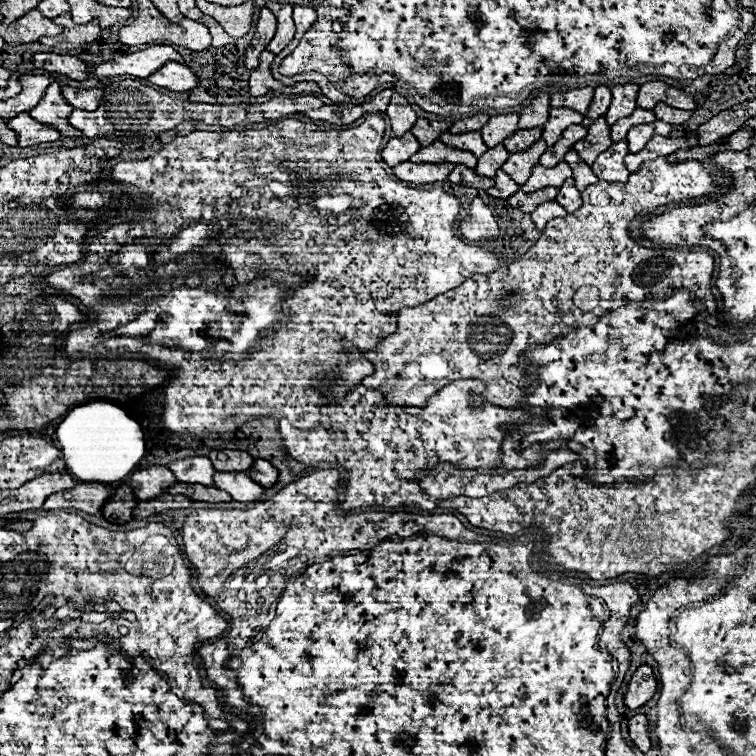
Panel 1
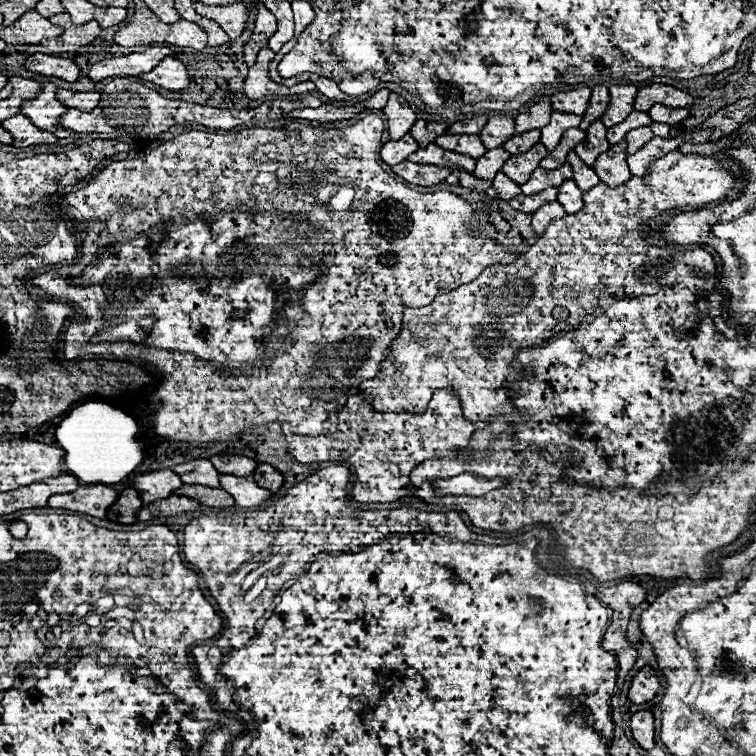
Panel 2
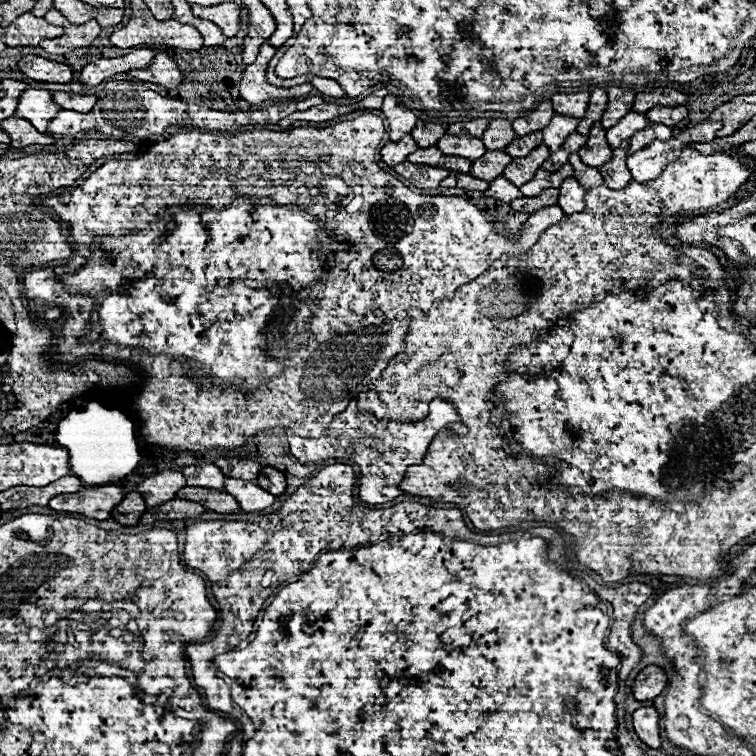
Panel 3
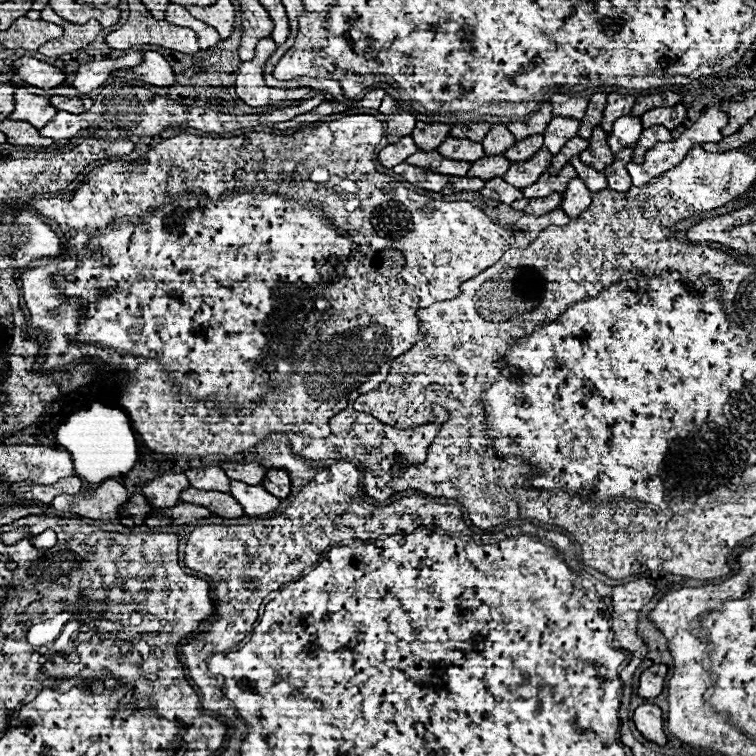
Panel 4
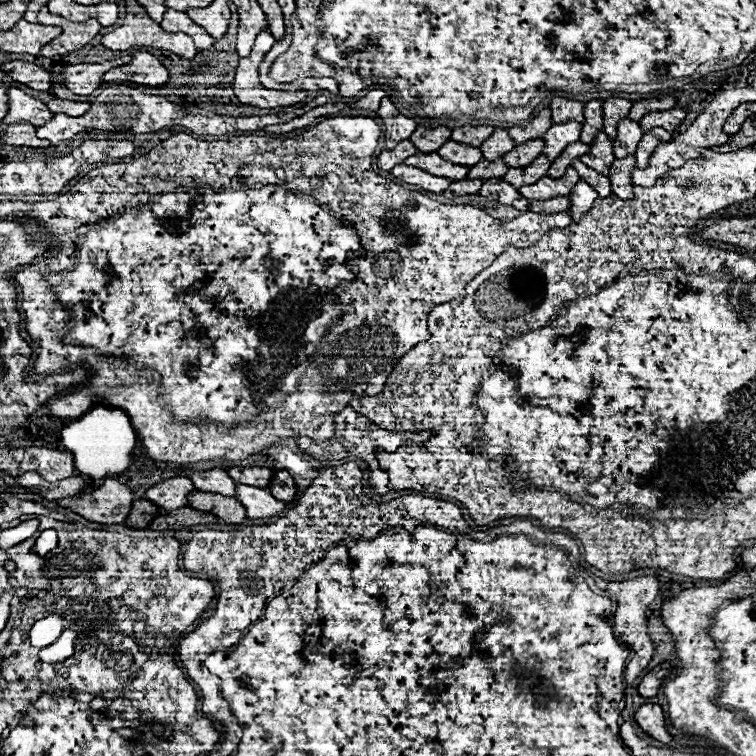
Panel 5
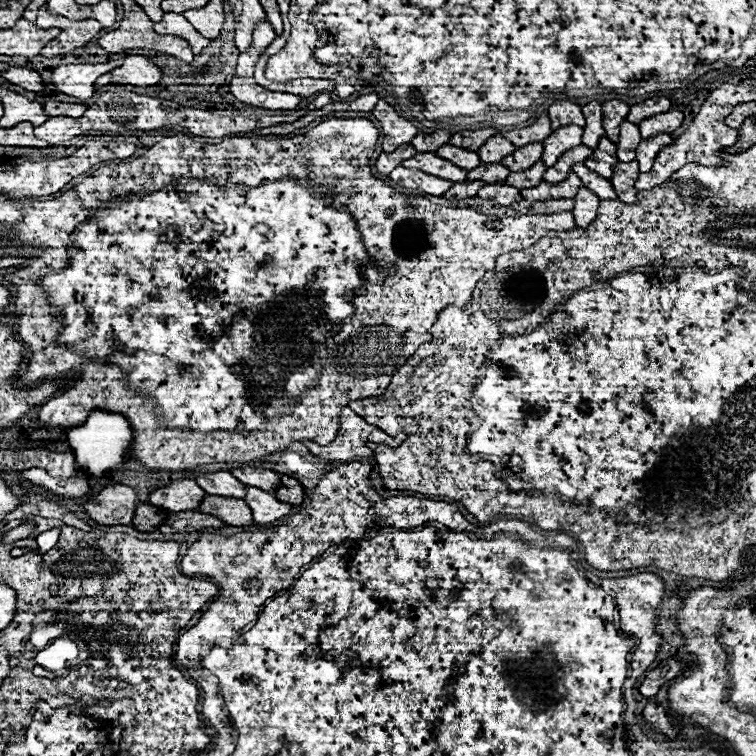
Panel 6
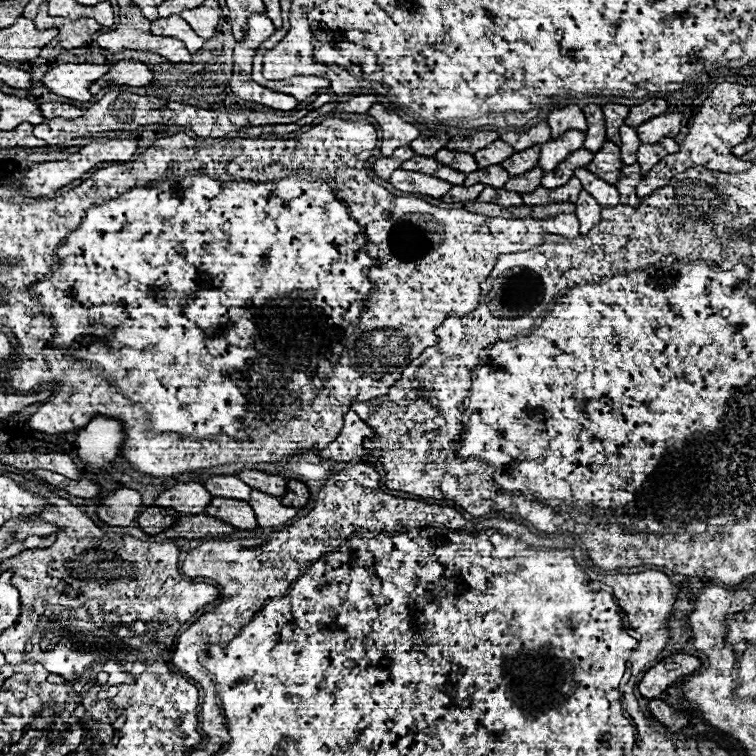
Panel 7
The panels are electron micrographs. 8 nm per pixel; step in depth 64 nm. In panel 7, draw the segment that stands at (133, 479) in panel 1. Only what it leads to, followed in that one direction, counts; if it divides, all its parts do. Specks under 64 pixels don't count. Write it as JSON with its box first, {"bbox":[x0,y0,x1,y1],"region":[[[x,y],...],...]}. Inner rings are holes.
{"bbox":[154,482,210,514],"region":[[[182,482],[164,492],[160,492],[154,500],[156,506],[172,508],[182,514],[204,514],[210,504],[210,494],[198,482]]]}

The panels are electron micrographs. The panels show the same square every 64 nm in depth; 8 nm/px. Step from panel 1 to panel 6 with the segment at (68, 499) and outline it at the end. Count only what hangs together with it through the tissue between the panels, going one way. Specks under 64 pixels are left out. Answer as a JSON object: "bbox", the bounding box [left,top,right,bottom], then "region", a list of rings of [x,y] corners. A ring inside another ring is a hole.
{"bbox":[84,484,136,526],"region":[[[110,484],[98,494],[94,494],[86,504],[84,512],[96,520],[98,524],[106,526],[120,526],[130,524],[134,510],[136,510],[136,494],[130,486],[124,484]]]}

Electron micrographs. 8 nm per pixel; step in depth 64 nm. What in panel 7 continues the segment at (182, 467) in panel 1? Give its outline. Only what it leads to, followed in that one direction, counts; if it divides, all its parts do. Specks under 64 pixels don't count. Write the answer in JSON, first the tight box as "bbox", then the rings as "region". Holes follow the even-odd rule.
{"bbox":[202,476,250,500],"region":[[[210,476],[202,482],[204,488],[218,498],[234,498],[234,500],[250,500],[250,488],[242,484],[236,476]]]}

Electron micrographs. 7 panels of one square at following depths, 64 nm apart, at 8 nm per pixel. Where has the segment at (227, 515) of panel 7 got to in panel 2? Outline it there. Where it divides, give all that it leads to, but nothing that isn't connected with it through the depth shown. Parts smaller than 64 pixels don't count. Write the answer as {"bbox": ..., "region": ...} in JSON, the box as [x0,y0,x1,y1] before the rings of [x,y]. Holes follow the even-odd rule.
{"bbox":[174,484,234,508],"region":[[[182,484],[180,488],[174,490],[176,496],[188,496],[200,504],[206,504],[206,506],[214,506],[214,508],[220,508],[220,506],[232,506],[234,504],[234,498],[220,490],[220,488],[206,488],[206,486],[198,486],[198,484]]]}

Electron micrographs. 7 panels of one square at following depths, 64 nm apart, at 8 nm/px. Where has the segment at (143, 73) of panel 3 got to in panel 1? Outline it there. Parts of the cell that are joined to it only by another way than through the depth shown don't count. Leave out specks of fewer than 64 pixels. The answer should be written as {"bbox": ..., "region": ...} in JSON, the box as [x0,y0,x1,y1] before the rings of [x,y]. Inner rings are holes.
{"bbox":[148,62,200,92],"region":[[[168,62],[164,64],[158,72],[154,72],[148,78],[152,84],[160,86],[160,88],[168,88],[172,92],[190,92],[192,88],[196,88],[200,84],[198,76],[184,64],[178,62]]]}

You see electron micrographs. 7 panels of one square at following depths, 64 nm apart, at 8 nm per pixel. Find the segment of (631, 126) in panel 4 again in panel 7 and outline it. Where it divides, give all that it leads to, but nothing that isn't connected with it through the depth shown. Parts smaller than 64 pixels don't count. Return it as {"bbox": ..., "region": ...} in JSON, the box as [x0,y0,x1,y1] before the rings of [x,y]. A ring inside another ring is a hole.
{"bbox":[620,124,640,164],"region":[[[622,124],[622,128],[620,128],[620,138],[622,138],[622,146],[620,146],[622,162],[624,162],[624,164],[634,164],[634,162],[636,162],[636,150],[638,150],[638,146],[640,146],[636,128],[630,128],[630,126]]]}

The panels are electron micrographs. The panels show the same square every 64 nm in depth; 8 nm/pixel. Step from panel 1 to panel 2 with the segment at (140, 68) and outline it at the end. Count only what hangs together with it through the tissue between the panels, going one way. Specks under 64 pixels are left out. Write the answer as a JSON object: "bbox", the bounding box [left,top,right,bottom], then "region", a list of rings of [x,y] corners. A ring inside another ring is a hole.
{"bbox":[88,46,178,82],"region":[[[152,46],[144,52],[134,52],[120,58],[102,60],[102,62],[96,62],[88,70],[88,78],[94,82],[100,82],[104,78],[114,78],[114,76],[120,76],[120,78],[140,76],[140,74],[150,72],[150,68],[158,66],[166,56],[178,58],[178,54],[174,54],[168,46]]]}

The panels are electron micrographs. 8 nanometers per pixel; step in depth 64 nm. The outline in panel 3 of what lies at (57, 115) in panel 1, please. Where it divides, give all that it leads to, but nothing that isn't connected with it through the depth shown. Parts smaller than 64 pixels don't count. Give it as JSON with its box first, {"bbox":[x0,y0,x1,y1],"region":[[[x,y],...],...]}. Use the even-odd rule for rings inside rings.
{"bbox":[16,90,60,132],"region":[[[26,90],[20,96],[20,104],[16,110],[16,116],[22,116],[30,120],[40,132],[46,132],[50,120],[60,112],[58,104],[52,102],[52,92],[50,90]]]}

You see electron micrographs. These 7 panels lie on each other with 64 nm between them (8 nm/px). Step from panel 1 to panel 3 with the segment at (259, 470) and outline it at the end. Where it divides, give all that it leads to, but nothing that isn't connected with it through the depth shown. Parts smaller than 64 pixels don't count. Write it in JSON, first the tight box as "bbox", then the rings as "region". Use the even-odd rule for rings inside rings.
{"bbox":[256,466,286,496],"region":[[[262,466],[256,482],[258,482],[264,490],[272,492],[274,496],[284,494],[284,490],[286,490],[286,476],[284,476],[280,470],[272,468],[272,466]]]}

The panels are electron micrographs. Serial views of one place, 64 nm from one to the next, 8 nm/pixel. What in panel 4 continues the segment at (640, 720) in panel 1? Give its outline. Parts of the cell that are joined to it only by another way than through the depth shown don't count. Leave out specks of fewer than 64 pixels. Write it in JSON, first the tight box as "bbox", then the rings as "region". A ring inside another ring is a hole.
{"bbox":[632,704,666,746],"region":[[[642,704],[634,710],[634,716],[632,716],[638,732],[658,744],[658,746],[664,746],[666,744],[666,736],[664,736],[664,730],[662,730],[662,710],[656,706],[656,704]]]}

